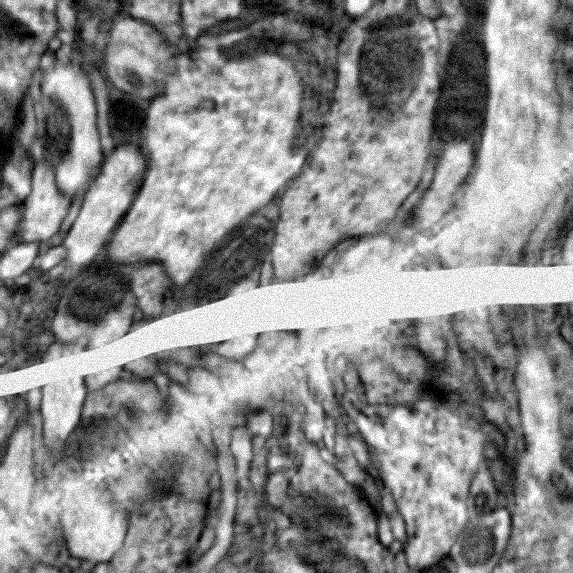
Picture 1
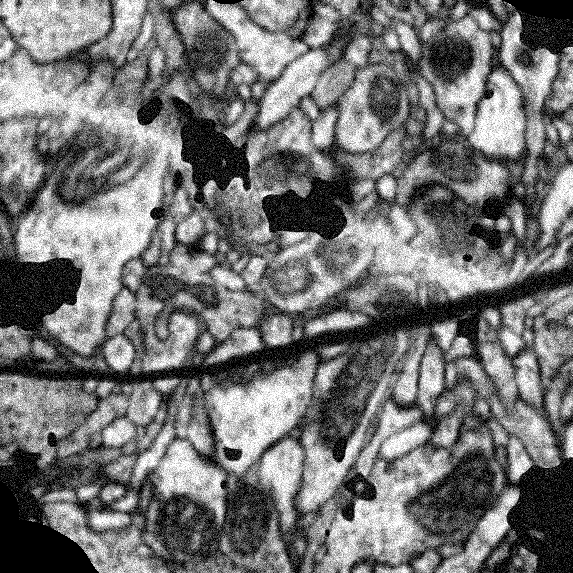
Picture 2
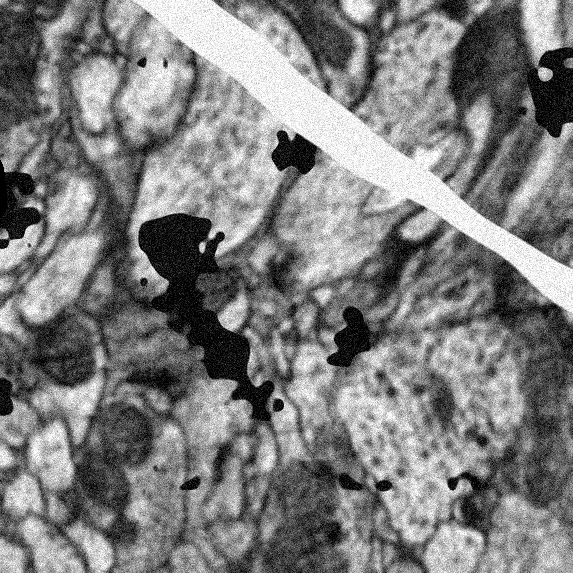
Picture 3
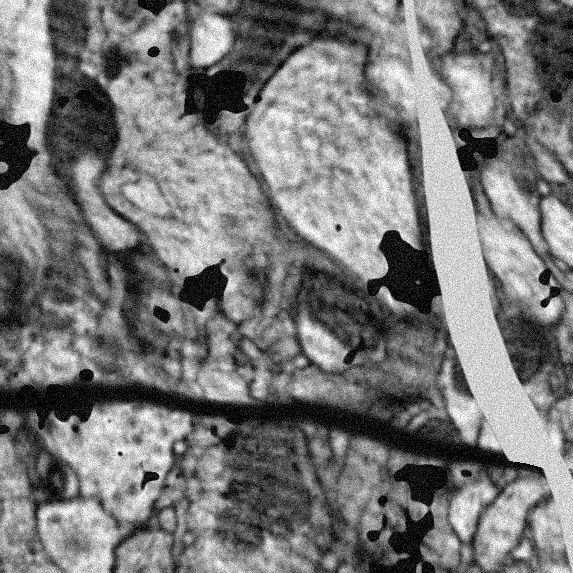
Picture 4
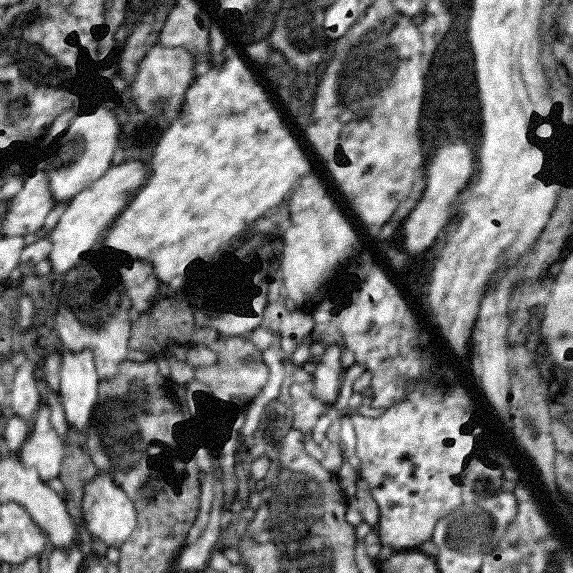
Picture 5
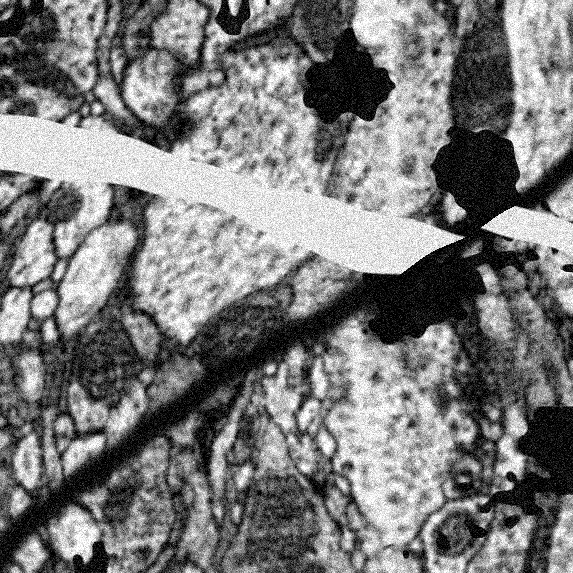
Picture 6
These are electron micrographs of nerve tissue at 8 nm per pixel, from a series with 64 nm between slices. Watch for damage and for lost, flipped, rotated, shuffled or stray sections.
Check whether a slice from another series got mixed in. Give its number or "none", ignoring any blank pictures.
2

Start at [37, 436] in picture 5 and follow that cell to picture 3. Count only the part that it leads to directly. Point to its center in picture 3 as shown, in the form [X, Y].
[26, 495]

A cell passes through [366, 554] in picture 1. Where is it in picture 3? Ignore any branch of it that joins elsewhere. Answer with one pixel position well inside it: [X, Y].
[312, 548]

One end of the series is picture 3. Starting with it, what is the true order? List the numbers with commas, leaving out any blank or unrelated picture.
3, 4, 6, 5, 1

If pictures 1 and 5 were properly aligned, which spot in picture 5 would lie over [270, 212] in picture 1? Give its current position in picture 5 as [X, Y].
[281, 215]

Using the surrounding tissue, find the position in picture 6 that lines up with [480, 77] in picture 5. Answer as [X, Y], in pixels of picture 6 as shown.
[516, 68]

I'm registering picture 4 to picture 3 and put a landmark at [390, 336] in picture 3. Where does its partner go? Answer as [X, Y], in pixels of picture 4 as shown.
[123, 342]

